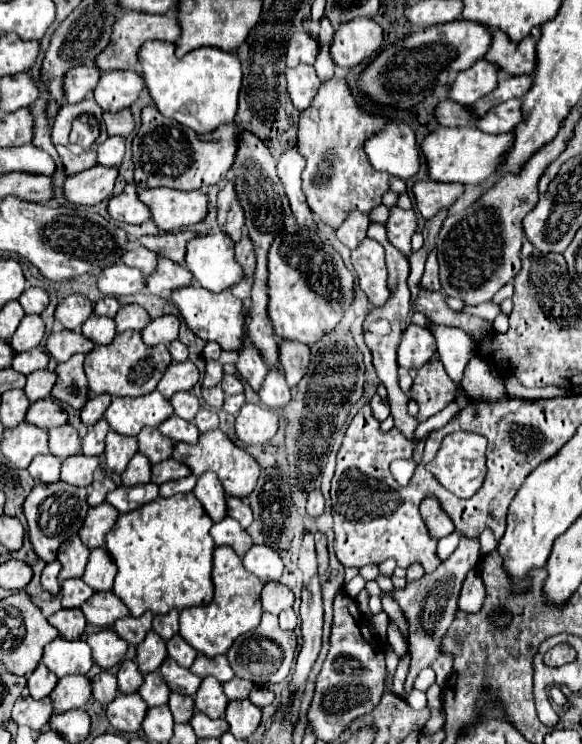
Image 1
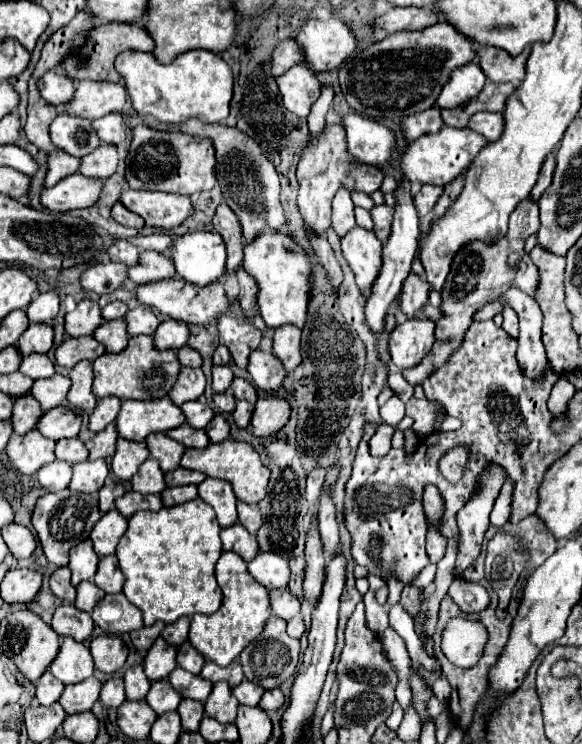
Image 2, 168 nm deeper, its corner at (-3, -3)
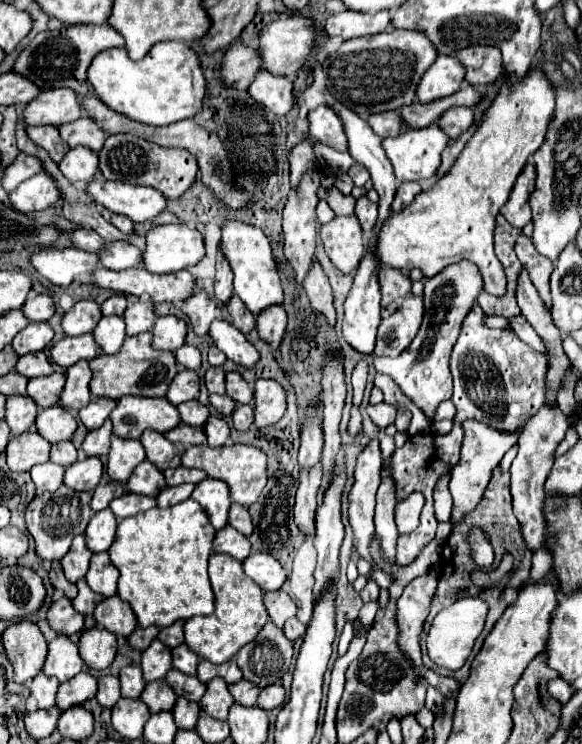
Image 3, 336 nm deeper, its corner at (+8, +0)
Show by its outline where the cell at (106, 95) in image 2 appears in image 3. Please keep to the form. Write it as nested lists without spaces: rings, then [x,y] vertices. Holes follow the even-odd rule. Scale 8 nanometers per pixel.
[[[71,89],[41,91],[21,111],[25,125],[63,125],[81,117],[79,97]]]

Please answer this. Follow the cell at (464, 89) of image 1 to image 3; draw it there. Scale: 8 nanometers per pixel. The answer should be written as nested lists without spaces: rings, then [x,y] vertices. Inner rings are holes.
[[[439,55],[437,61],[423,73],[417,85],[417,101],[429,103],[453,95],[465,79],[465,67],[451,55]]]

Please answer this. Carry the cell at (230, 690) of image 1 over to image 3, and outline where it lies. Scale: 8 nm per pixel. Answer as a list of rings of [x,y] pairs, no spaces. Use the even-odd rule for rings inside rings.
[[[241,679],[241,681],[233,683],[233,685],[229,685],[229,691],[231,691],[231,695],[235,697],[237,703],[249,707],[249,705],[255,705],[257,703],[257,697],[259,697],[259,691],[261,689],[257,685],[253,685],[251,681]]]

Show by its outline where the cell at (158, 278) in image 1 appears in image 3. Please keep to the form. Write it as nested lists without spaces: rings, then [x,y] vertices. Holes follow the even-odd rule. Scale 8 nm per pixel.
[[[111,241],[105,243],[105,249],[101,249],[101,265],[113,271],[129,269],[129,267],[139,267],[143,265],[141,261],[141,249],[127,241]]]

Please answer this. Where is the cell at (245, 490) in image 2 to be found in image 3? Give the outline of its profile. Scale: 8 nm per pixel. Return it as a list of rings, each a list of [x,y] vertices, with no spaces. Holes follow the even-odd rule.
[[[233,445],[233,447],[225,447],[225,449],[191,447],[183,455],[183,465],[203,469],[209,477],[225,481],[231,489],[231,499],[245,507],[253,505],[257,501],[257,497],[261,495],[261,491],[267,483],[267,457],[257,447],[249,447],[249,445]]]

